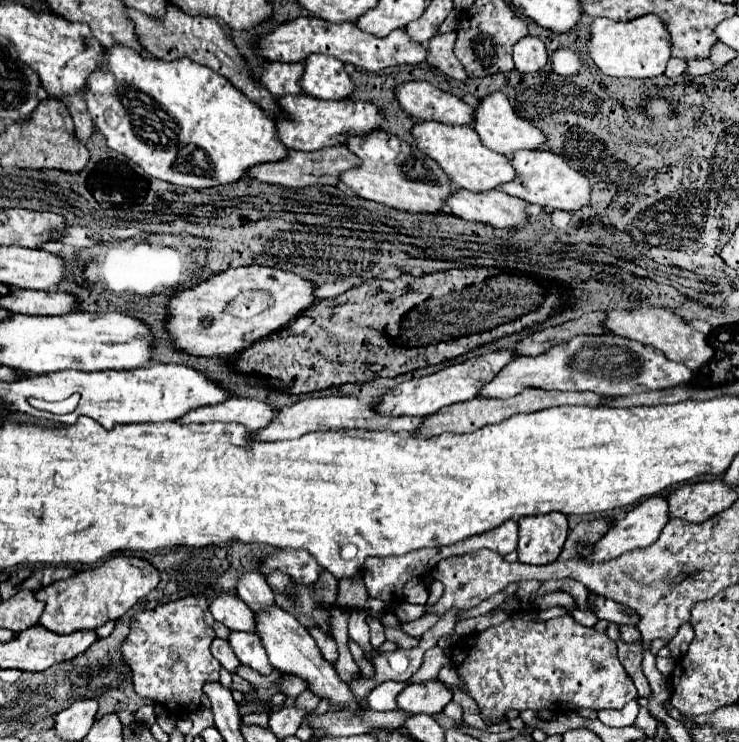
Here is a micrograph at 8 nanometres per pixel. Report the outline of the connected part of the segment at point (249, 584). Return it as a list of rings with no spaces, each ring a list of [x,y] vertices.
[[[245,573],[239,579],[237,595],[243,599],[253,611],[263,611],[275,605],[275,593],[271,591],[267,579],[261,573]]]

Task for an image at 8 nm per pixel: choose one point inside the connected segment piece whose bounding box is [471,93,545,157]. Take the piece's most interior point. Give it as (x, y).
(501, 130)

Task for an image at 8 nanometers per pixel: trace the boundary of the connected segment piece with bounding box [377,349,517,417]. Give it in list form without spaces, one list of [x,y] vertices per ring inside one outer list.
[[[497,349],[487,355],[479,355],[479,357],[463,361],[463,363],[449,365],[433,375],[411,379],[411,381],[405,381],[405,383],[389,389],[377,407],[385,415],[419,415],[419,417],[433,415],[435,411],[449,407],[451,403],[459,403],[459,401],[467,401],[467,399],[477,397],[479,391],[515,357],[517,357],[515,351]]]

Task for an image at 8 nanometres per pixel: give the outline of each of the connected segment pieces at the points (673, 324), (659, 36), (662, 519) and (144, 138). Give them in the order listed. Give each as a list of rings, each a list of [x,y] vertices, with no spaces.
[[[635,309],[635,311],[609,311],[607,313],[607,321],[605,327],[621,337],[639,341],[643,345],[651,345],[655,349],[659,349],[661,353],[665,353],[667,359],[677,361],[687,365],[689,369],[697,371],[699,367],[703,367],[705,363],[709,363],[713,359],[713,349],[707,341],[707,335],[699,333],[699,331],[691,331],[691,327],[673,311],[667,309]]]
[[[643,15],[639,19],[631,19],[625,23],[595,17],[589,27],[589,35],[591,37],[587,53],[595,61],[595,65],[609,77],[657,77],[665,71],[665,65],[671,59],[669,33],[657,15]]]
[[[661,495],[651,497],[651,501],[653,501],[653,505],[647,505],[647,499],[645,499],[635,509],[631,509],[625,519],[615,521],[615,527],[605,533],[605,537],[593,547],[593,553],[585,561],[589,561],[589,563],[611,561],[611,559],[623,555],[625,551],[631,551],[631,549],[637,549],[637,547],[649,547],[651,543],[655,543],[659,539],[663,527],[669,521],[669,507],[667,507],[667,499],[661,497]]]
[[[115,45],[105,49],[103,63],[87,77],[81,97],[113,151],[129,157],[147,175],[175,185],[205,189],[233,183],[251,165],[287,155],[273,119],[229,79],[191,59],[161,61]]]

